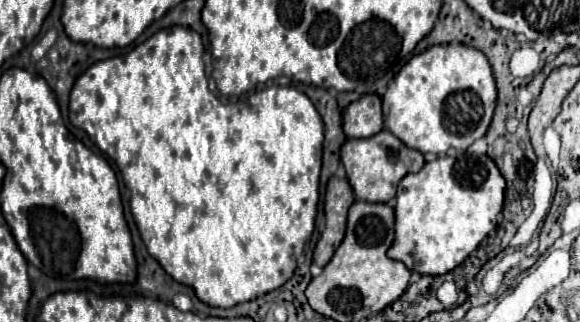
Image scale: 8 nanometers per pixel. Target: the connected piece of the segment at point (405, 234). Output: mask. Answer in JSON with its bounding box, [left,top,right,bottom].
[388,151,506,275]

